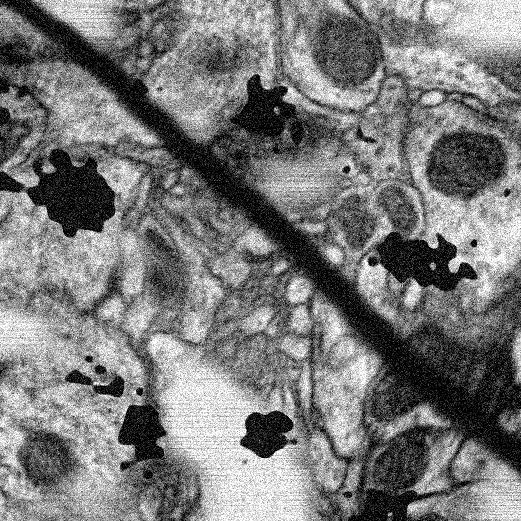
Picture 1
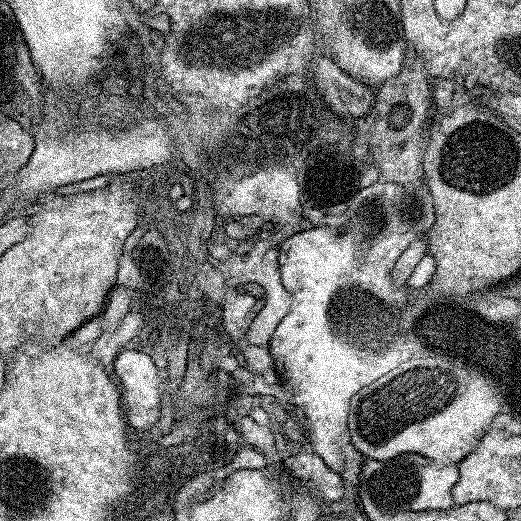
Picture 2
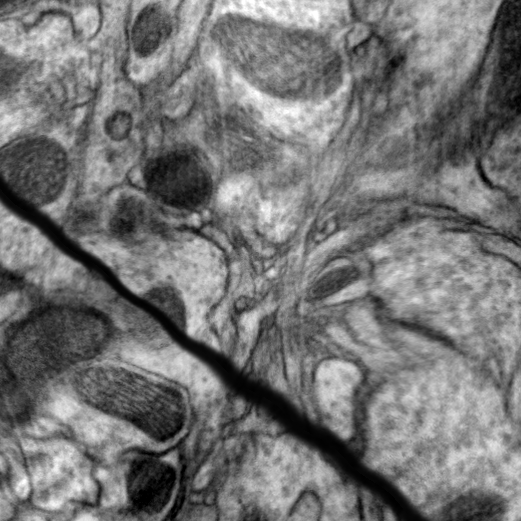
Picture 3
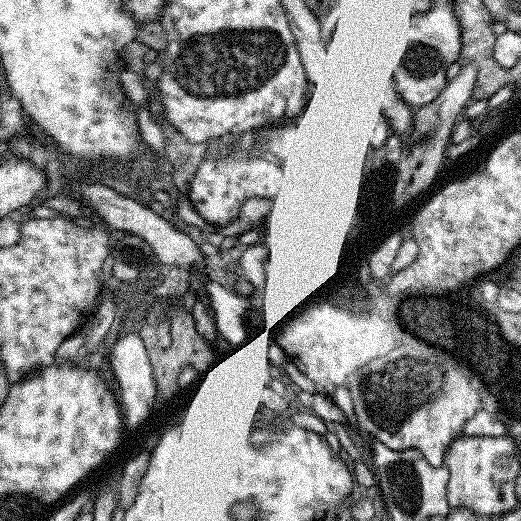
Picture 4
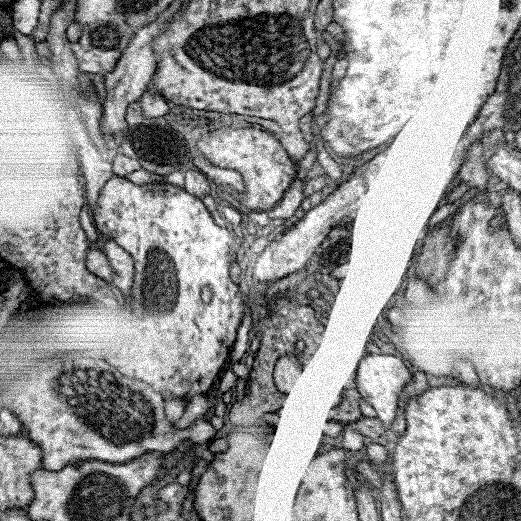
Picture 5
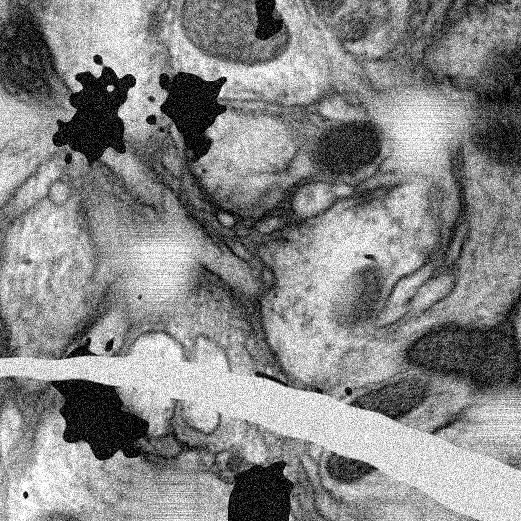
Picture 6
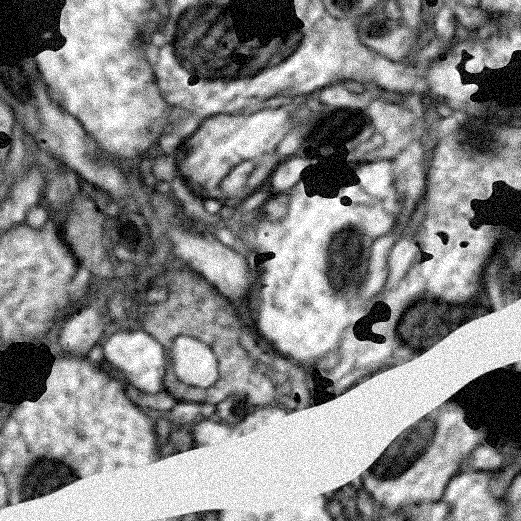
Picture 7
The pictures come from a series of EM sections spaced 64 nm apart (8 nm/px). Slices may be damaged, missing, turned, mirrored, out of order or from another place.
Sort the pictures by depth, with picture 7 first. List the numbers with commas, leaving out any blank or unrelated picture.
7, 6, 5, 4, 3, 2, 1

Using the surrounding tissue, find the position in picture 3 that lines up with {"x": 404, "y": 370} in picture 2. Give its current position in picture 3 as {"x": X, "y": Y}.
{"x": 127, "y": 369}

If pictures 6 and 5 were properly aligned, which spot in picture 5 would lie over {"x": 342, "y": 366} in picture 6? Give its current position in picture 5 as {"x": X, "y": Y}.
{"x": 163, "y": 354}

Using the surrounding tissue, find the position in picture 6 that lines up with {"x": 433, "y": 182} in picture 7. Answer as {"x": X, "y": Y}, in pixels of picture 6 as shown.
{"x": 470, "y": 199}

